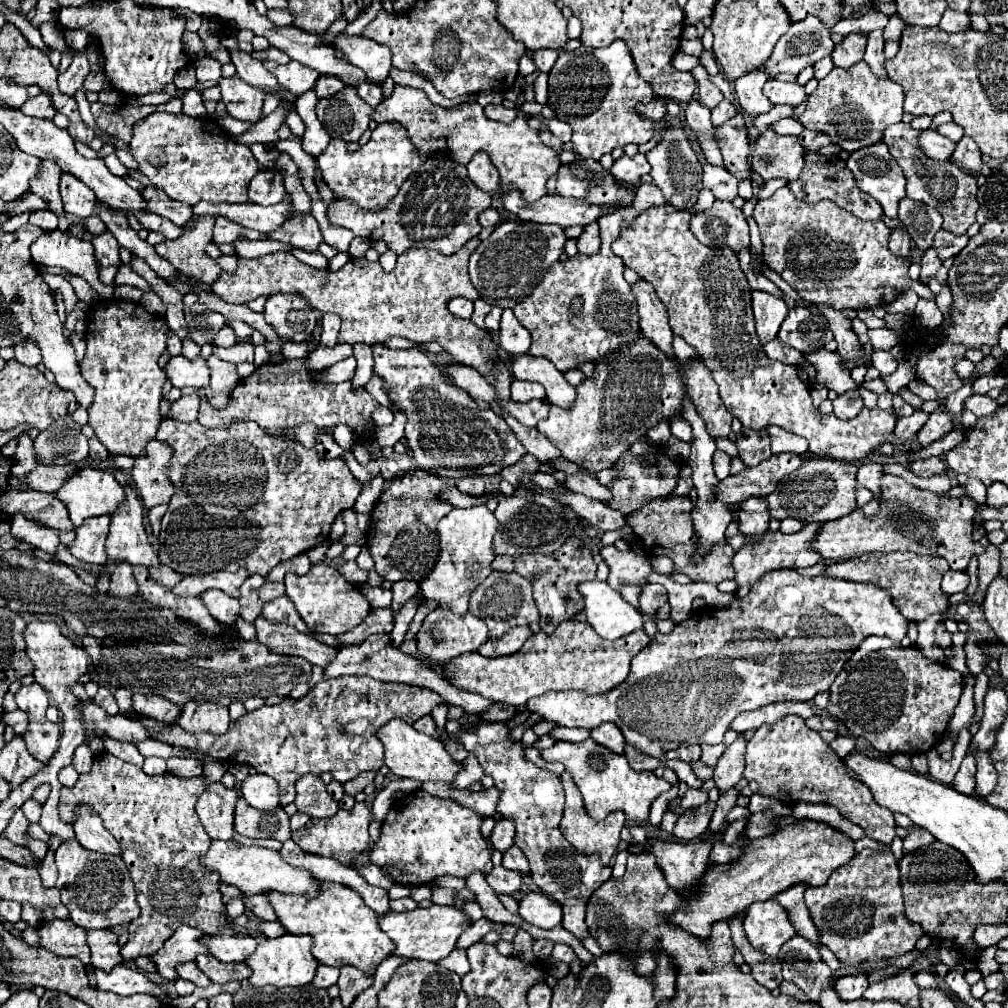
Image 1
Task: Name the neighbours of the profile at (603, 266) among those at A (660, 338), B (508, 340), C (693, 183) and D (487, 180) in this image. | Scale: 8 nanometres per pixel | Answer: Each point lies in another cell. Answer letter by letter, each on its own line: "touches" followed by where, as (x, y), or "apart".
A: touches (637, 309)
B: touches (524, 327)
C: touches (660, 191)
D: apart

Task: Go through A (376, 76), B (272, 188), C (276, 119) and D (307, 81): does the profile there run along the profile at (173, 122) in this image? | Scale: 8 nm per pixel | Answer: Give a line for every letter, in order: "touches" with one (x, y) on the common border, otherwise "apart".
A: apart
B: touches (249, 183)
C: touches (243, 144)
D: apart

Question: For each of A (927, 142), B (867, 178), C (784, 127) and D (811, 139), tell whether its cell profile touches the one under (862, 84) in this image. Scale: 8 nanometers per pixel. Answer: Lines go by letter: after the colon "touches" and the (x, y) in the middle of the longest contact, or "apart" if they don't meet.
A: apart
B: touches (866, 146)
C: touches (800, 123)
D: touches (821, 132)

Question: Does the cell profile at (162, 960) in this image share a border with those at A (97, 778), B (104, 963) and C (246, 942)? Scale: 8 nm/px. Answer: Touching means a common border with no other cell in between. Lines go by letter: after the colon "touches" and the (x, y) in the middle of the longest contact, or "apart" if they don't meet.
A: touches (174, 931)
B: apart
C: touches (204, 944)

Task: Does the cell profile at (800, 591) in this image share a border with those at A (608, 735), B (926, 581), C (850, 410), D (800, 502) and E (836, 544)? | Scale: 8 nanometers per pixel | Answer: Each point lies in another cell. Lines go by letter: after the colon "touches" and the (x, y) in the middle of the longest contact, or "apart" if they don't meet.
A: touches (616, 727)
B: touches (875, 584)
C: apart
D: apart
E: apart

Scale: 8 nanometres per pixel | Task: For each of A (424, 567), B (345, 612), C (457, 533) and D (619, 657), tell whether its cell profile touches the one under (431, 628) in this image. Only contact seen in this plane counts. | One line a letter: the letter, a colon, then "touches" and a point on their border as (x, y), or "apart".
A: apart
B: apart
C: touches (452, 611)
D: touches (459, 655)

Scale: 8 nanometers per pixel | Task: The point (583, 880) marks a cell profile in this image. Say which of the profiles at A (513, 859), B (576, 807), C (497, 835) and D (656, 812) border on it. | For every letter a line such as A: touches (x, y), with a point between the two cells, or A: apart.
A: touches (524, 856)
B: touches (564, 835)
C: touches (514, 827)
D: apart

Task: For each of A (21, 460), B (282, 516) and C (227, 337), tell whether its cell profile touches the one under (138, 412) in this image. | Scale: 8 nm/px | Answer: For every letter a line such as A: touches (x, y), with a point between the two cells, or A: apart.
A: apart
B: touches (158, 428)
C: apart

